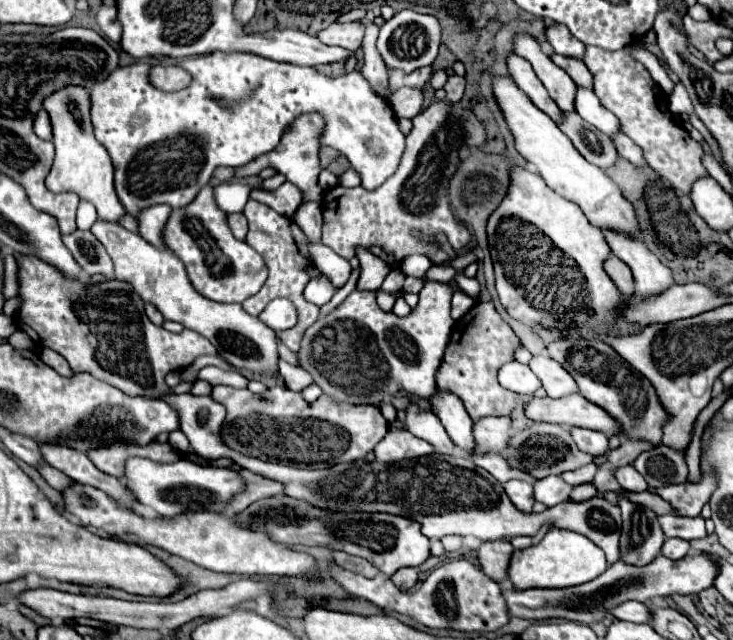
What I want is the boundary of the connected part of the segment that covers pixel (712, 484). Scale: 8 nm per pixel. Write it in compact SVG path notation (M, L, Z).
M703 471L701 479L697 483L685 481L679 485L667 485L663 489L659 489L657 493L669 501L675 511L683 517L697 517L703 509L703 505L709 501L709 497L713 495L715 487L717 487L717 477L711 477L711 473Z

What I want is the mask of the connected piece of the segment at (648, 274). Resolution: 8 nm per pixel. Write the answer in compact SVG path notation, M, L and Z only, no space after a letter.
M603 231L611 251L625 261L635 277L635 297L647 299L655 297L675 285L673 273L663 265L641 241L635 241L627 235L615 231Z

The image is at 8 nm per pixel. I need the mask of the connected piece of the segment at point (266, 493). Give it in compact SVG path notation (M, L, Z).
M239 469L239 473L243 473L243 479L247 481L247 489L235 497L233 507L239 513L239 509L247 509L247 505L251 505L251 501L259 501L265 497L273 497L283 493L285 485L281 481L273 481L269 477L261 477L257 473L251 473L247 469Z

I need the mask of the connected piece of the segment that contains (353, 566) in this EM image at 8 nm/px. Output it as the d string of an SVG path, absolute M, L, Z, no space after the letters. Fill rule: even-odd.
M333 551L333 559L347 571L353 571L353 573L359 573L359 575L365 575L365 577L375 577L379 575L379 569L375 569L375 565L371 565L369 561L365 561L363 557L355 557L355 555L349 555L349 553L343 553L343 551Z

